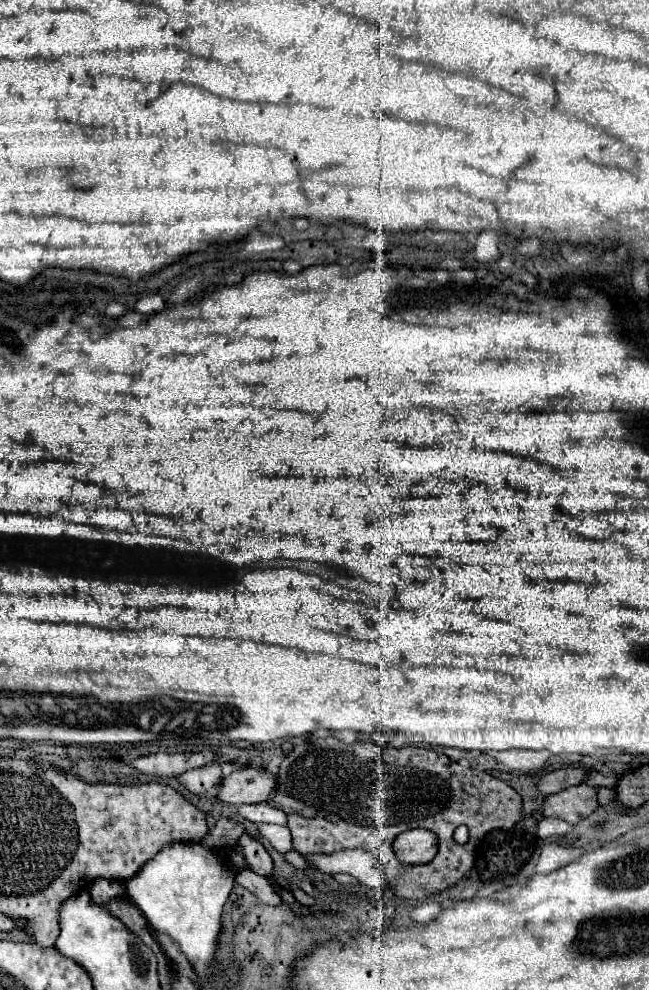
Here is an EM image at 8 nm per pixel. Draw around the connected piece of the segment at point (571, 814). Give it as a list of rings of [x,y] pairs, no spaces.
[[[586,784],[570,786],[558,794],[552,794],[544,800],[542,814],[566,820],[568,824],[578,824],[580,818],[590,816],[596,810],[596,788]]]

